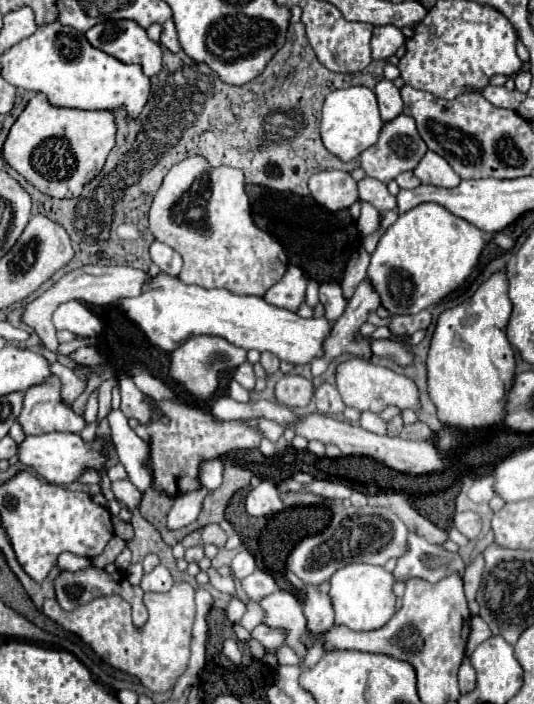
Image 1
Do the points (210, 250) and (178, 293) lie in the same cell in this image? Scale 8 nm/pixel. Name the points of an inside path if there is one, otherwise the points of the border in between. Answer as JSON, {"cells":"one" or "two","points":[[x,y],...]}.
{"cells":"two","points":[[178,277],[184,284],[201,286],[207,289],[226,289],[239,295],[264,297]]}

